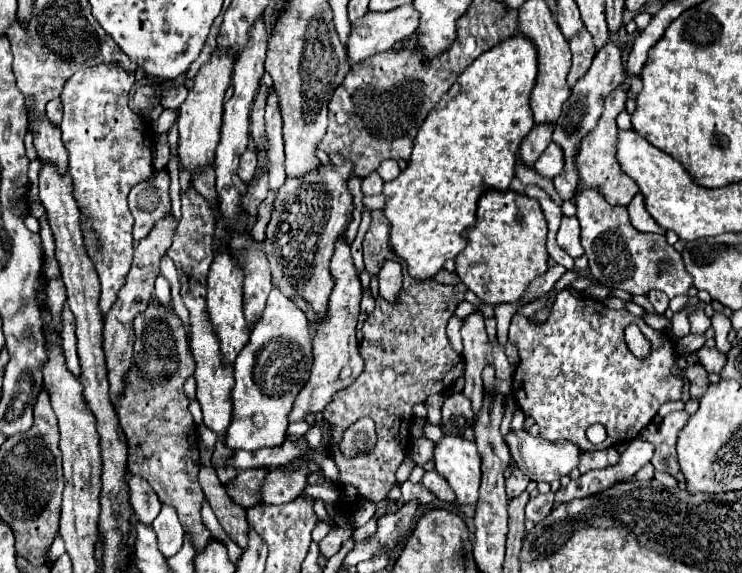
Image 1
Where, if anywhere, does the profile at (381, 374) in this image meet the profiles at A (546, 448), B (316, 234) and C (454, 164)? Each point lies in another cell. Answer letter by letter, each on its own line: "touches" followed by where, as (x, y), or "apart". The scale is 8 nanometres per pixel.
A: apart
B: apart
C: touches (417, 279)

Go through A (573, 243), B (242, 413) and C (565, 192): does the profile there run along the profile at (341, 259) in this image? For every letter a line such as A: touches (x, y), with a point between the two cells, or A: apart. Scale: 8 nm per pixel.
A: apart
B: touches (307, 377)
C: apart

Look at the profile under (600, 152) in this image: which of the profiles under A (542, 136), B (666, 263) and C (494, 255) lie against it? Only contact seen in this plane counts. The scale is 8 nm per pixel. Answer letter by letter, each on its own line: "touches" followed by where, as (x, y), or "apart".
A: apart
B: touches (602, 196)
C: apart

